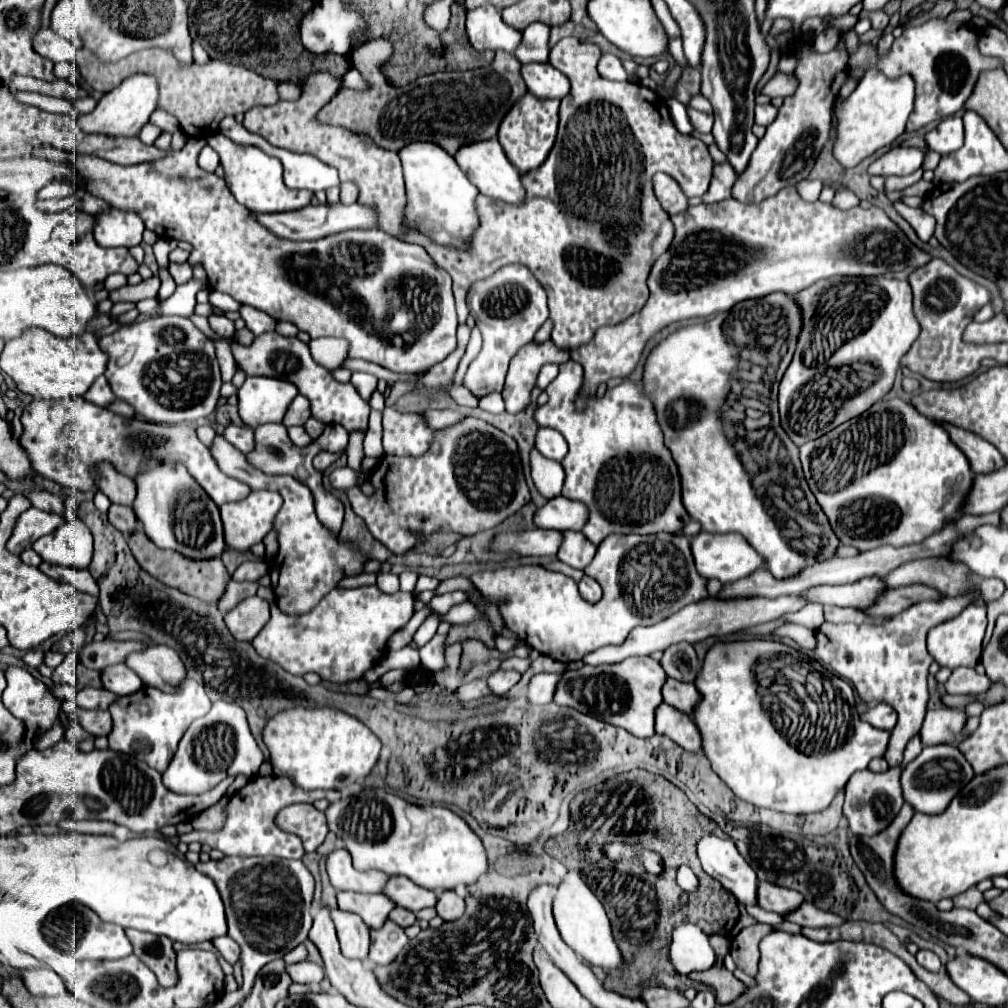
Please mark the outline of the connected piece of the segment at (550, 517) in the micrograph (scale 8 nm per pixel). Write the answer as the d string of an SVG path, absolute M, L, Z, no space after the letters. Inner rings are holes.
M554 497L536 511L534 521L542 529L582 531L582 525L586 525L586 517L588 517L588 509L586 505L582 505L582 501Z

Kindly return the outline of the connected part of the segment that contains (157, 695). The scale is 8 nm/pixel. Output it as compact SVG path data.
M186 679L178 693L162 693L154 687L144 687L132 695L120 697L120 701L110 707L114 727L108 735L108 747L112 751L138 757L140 761L146 761L146 765L162 773L174 757L184 731L194 719L204 717L210 711L210 705L212 703L204 687L194 679Z

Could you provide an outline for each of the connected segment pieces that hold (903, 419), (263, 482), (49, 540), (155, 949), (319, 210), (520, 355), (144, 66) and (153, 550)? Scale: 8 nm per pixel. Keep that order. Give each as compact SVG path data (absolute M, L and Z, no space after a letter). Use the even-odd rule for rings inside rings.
M902 399L878 401L860 417L854 417L820 439L802 445L800 461L810 491L828 517L836 537L842 545L852 545L858 551L868 551L878 545L902 547L924 541L940 531L950 519L956 519L974 477L970 463L950 441L948 433ZM842 509L848 509L848 515L842 515Z
M216 435L210 453L222 473L246 483L250 489L274 489L282 495L284 505L276 517L274 529L278 531L280 551L270 567L272 589L276 593L276 605L288 615L308 613L328 591L332 591L344 577L354 577L364 571L368 557L360 553L354 543L340 541L338 535L330 533L316 517L312 491L290 475L266 475L260 469L254 469L244 453L238 453L222 435Z
M82 519L64 523L50 535L40 537L32 549L42 561L72 569L88 569L92 561L92 535Z
M126 929L126 935L134 947L134 955L158 977L158 983L162 987L174 987L178 973L172 941L168 937L142 933L136 929Z
M334 203L334 205L308 205L304 209L298 211L284 211L284 213L254 213L254 217L258 217L260 225L266 225L266 229L270 229L270 233L282 237L282 239L290 239L290 241L312 241L312 239L322 239L326 235L332 233L340 233L346 229L372 229L376 225L376 213L372 207L366 205L342 205L342 203Z
M530 341L530 345L524 345L510 361L506 385L502 391L506 411L508 413L520 413L530 403L530 393L536 385L536 379L540 369L547 363L562 364L570 359L567 350L556 347L552 341L536 343ZM554 349L554 355L552 355Z
M80 49L76 57L76 67L84 81L100 93L112 91L118 83L134 73L152 73L158 79L158 109L166 109L168 113L172 113L178 119L180 129L190 137L214 135L218 131L218 123L224 117L246 113L256 105L274 105L278 101L276 81L268 77L260 77L254 71L248 71L240 65L230 65L226 61L210 61L204 67L196 63L184 67L174 59L174 55L166 53L164 49L138 51L118 61L116 65L102 65L90 51Z
M138 527L134 533L130 533L128 537L128 545L138 561L138 565L142 565L142 569L146 569L152 577L156 577L158 581L162 581L164 585L170 585L186 595L198 597L206 603L216 603L218 597L222 595L224 585L230 581L230 575L226 573L226 567L222 565L220 557L214 557L214 561L190 561L188 557L182 557L180 553L174 553L170 549L158 549Z

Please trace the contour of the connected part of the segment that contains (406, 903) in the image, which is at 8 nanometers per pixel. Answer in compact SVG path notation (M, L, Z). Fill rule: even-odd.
M402 875L390 877L390 881L386 883L386 889L382 889L382 891L386 897L390 897L390 901L394 901L394 905L410 909L412 913L418 913L424 907L436 905L436 893L434 891L418 887Z

